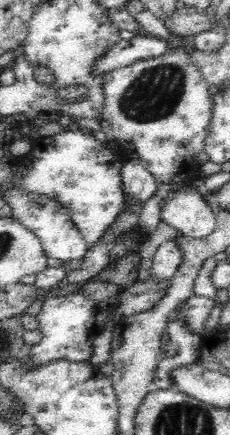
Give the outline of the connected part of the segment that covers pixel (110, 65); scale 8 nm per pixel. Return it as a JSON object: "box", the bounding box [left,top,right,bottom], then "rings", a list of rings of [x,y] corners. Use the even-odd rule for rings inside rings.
{"box":[94,34,171,72],"rings":[[[139,34],[130,40],[120,40],[116,48],[112,48],[104,58],[96,60],[94,71],[110,72],[119,66],[149,58],[158,58],[166,52],[170,52],[171,46],[162,38]]]}

